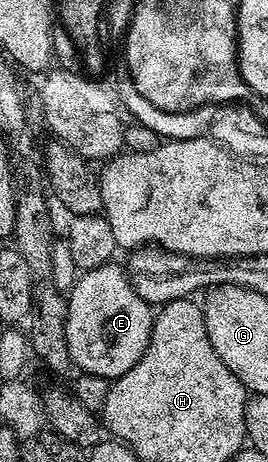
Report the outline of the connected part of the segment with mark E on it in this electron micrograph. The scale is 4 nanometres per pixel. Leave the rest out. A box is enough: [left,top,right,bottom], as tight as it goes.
[65,261,155,381]

